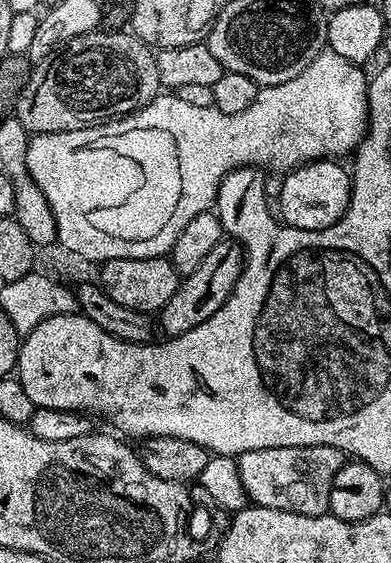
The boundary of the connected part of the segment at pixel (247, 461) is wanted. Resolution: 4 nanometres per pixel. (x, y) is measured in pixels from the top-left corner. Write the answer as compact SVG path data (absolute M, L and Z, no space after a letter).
M291 446L290 448L258 448L236 458L236 471L246 488L249 503L278 508L282 512L298 512L302 516L318 516L329 513L330 492L334 476L344 467L346 456L338 448L329 446Z

